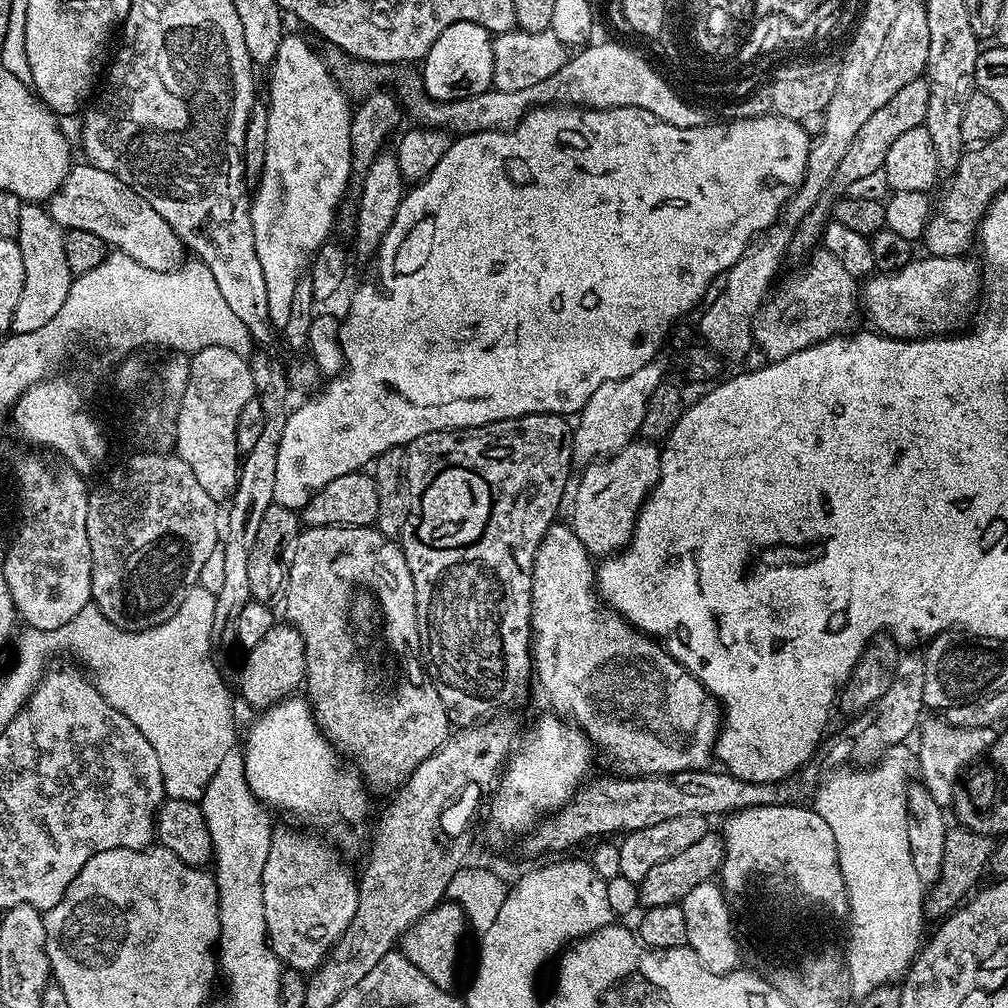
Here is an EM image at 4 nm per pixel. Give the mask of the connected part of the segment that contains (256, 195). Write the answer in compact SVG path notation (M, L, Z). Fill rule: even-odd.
M285 34L281 37L278 54L274 54L267 72L269 121L266 127L265 165L250 196L250 222L254 230L254 250L258 254L258 262L262 262L262 278L266 278L266 302L270 306L270 318L277 329L283 330L286 322L290 322L294 290L298 290L298 282L305 275L316 251L331 237L328 235L336 220L336 207L343 202L348 183L354 178L350 138L354 108L348 93L333 76L329 61L323 60L300 36Z

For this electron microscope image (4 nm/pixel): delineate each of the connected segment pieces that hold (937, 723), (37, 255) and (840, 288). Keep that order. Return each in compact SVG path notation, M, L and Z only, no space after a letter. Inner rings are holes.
M942 718L936 720L925 719L919 725L918 737L920 736L920 752L918 748L918 772L920 768L919 783L930 790L930 798L941 806L951 805L952 795L958 791L956 779L960 771L967 764L975 765L975 760L987 750L991 744L995 745L998 740L998 732L995 727L990 728L955 728L950 726Z
M36 202L21 203L14 239L22 252L26 282L22 286L22 298L18 298L18 310L14 310L12 332L30 334L30 330L46 326L46 322L50 322L50 318L62 310L62 302L66 302L66 294L70 294L74 279L70 262L66 262L64 234L65 229L56 224L54 218L50 218L45 207Z
M820 246L807 257L806 264L809 268L804 277L792 289L784 288L780 296L773 295L761 304L760 313L752 323L755 347L761 348L769 361L781 360L832 336L851 333L857 327L856 319L862 316L857 277L848 273L839 258Z

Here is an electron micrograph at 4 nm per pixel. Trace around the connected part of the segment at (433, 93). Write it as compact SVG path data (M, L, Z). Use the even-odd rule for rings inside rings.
M454 22L454 26L446 26L422 61L422 79L428 96L432 100L461 100L489 91L492 88L493 39L493 33L474 22Z

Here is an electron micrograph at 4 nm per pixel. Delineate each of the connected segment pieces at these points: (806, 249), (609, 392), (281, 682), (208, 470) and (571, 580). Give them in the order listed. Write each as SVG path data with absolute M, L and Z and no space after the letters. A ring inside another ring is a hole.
M921 78L906 82L906 86L902 86L902 90L898 90L898 94L894 94L894 98L886 102L886 106L881 106L876 113L870 114L870 119L860 127L858 134L854 134L854 142L850 142L842 162L838 162L838 170L834 170L834 178L829 182L828 188L818 198L818 202L810 206L806 218L802 218L802 222L794 230L788 247L788 256L791 259L803 261L821 243L824 227L830 223L834 201L845 195L848 187L858 182L858 178L866 178L866 174L874 174L883 169L890 145L901 134L906 134L906 130L914 130L923 125L929 100L930 86L927 79Z
M663 359L651 360L642 370L634 370L621 380L606 382L590 394L584 407L578 413L580 421L574 424L572 438L572 458L577 465L584 466L597 458L607 458L620 448L637 439L642 418L646 418L646 402L650 394L665 379Z
M287 622L273 623L272 629L267 631L258 642L258 646L247 649L244 665L240 668L240 696L255 710L263 710L287 700L297 691L296 688L305 683L306 674L306 646L302 634L293 624Z
M210 346L191 357L186 390L176 415L174 452L194 470L194 478L198 478L202 490L218 502L231 497L240 477L242 453L236 444L238 414L253 403L256 395L252 371L241 353Z
M554 522L546 530L546 534L542 538L542 542L536 547L536 557L532 563L532 633L530 640L530 654L534 659L534 676L540 679L540 684L544 687L544 692L548 695L548 700L552 703L551 711L553 713L559 714L561 717L567 718L575 727L579 728L589 740L592 741L593 745L597 749L600 748L608 756L613 756L622 767L625 768L625 773L635 774L637 776L671 776L673 772L696 772L700 768L708 768L714 760L714 753L716 750L716 739L720 736L720 729L722 727L722 708L721 705L715 700L713 696L708 694L708 691L700 685L698 678L694 678L689 674L688 669L677 664L675 658L669 654L667 650L664 649L663 643L659 639L653 638L651 636L645 636L643 632L639 632L637 628L632 627L619 612L615 612L613 608L607 607L602 603L602 597L596 587L596 568L594 567L593 557L590 555L587 548L581 542L578 537L572 533L571 527L567 523L560 524L561 522Z

